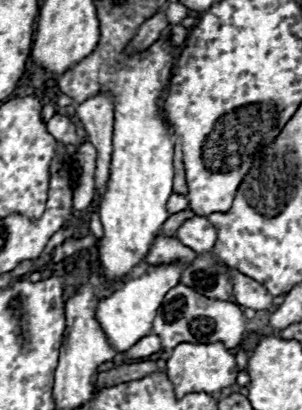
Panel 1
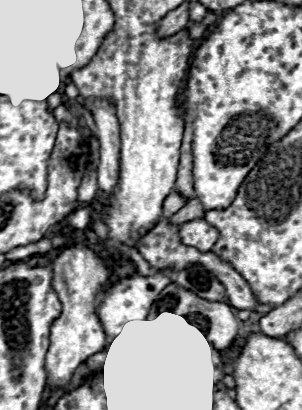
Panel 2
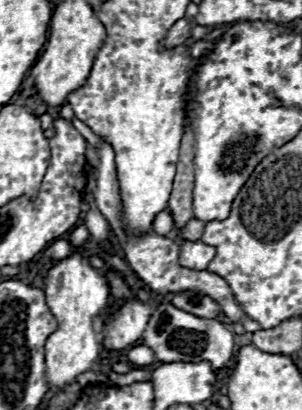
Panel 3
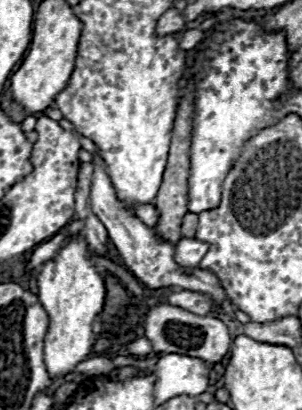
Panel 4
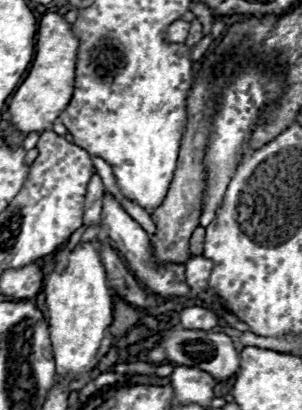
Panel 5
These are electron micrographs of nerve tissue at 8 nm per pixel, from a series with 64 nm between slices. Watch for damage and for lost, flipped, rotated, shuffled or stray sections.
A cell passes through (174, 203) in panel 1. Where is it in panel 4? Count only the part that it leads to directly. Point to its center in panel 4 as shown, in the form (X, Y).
(148, 213)

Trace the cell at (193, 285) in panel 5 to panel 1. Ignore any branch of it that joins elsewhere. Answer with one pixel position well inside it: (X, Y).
(199, 235)

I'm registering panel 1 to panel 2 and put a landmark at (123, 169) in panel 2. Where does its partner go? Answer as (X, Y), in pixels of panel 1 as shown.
(118, 175)

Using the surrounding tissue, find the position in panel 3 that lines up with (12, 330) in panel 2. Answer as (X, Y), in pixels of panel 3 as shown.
(8, 348)

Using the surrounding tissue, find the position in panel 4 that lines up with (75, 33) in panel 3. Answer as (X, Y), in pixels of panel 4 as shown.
(59, 31)

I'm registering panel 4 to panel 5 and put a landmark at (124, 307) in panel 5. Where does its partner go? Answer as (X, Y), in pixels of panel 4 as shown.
(115, 294)

